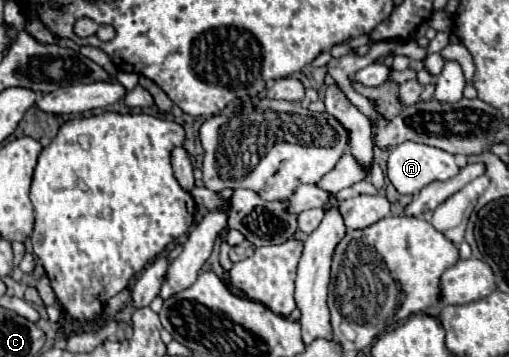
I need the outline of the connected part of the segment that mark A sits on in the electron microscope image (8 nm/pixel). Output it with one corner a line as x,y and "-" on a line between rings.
402,142
388,156
388,178
400,194
416,196
426,184
436,182
436,180
448,180
448,178
456,176
458,172
460,172
460,168
452,154
448,154
440,148
434,148
434,146
418,144
418,142

